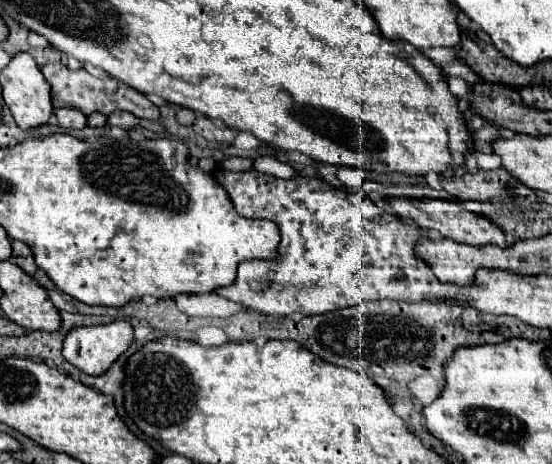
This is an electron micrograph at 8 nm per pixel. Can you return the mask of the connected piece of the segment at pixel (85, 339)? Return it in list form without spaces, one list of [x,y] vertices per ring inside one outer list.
[[[113,321],[109,325],[73,327],[73,331],[69,331],[69,335],[65,335],[63,339],[63,357],[87,375],[101,375],[131,345],[131,341],[133,327],[127,321]]]

